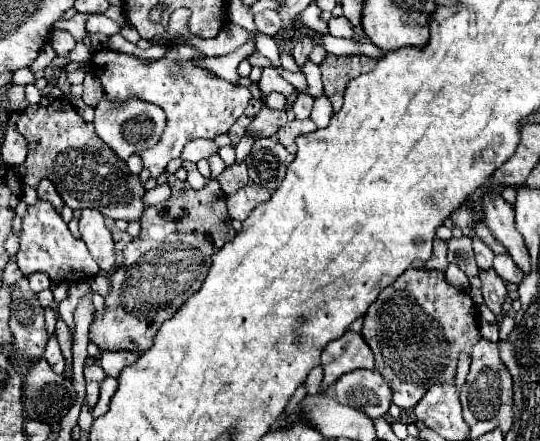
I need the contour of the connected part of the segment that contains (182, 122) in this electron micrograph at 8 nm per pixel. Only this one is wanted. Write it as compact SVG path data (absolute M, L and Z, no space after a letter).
M180 45L180 47L170 47L168 55L164 59L158 59L158 61L146 61L146 59L140 59L140 57L134 57L134 55L126 55L126 53L118 53L118 51L100 51L92 59L94 73L100 77L100 81L104 85L104 91L106 91L110 101L124 103L124 101L136 97L136 99L160 105L164 109L164 113L168 117L168 125L166 125L166 129L162 133L162 139L156 143L156 147L138 153L140 159L142 159L144 169L148 169L152 177L162 175L164 167L172 159L180 157L180 153L182 153L182 149L184 149L184 145L188 141L192 141L192 139L214 139L218 135L222 135L222 133L228 133L232 123L244 113L248 101L252 99L248 87L232 85L232 83L228 83L228 81L224 81L220 77L214 77L210 71L196 67L190 61L190 57L194 57L194 55L200 55L194 47Z

